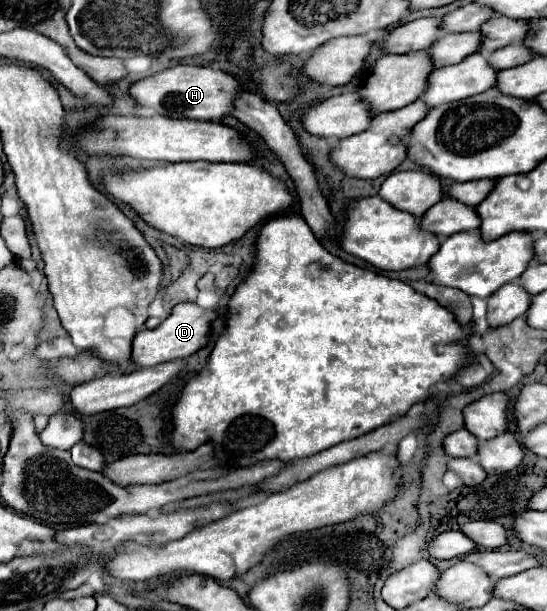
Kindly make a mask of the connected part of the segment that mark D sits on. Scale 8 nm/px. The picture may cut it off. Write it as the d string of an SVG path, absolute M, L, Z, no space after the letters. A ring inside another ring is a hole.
M183 302L173 308L169 318L161 322L155 330L141 330L133 338L133 350L131 350L131 364L133 368L151 368L169 360L179 360L195 354L201 350L211 332L211 322L217 320L215 310L203 310L193 302Z

